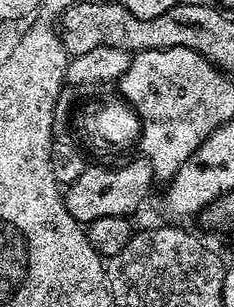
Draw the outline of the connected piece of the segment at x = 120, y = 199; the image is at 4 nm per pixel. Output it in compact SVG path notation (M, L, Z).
M135 157L131 163L126 163L123 167L87 165L80 173L80 177L65 188L66 208L68 213L72 213L72 217L83 225L96 221L96 217L112 217L113 215L130 217L133 216L133 211L145 201L150 185L154 185L155 181L152 165L147 159L141 157Z

